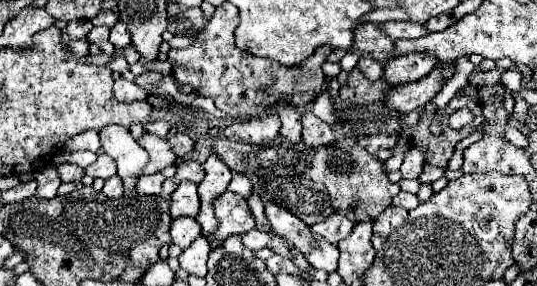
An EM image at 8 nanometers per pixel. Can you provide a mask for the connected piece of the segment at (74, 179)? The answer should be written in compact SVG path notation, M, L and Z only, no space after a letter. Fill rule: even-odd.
M62 163L56 169L58 169L58 177L60 177L62 183L80 183L82 177L84 177L84 171L78 165Z

